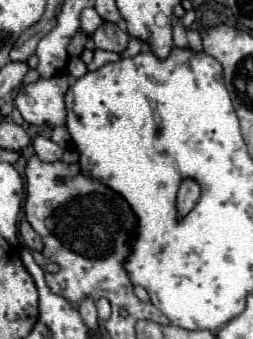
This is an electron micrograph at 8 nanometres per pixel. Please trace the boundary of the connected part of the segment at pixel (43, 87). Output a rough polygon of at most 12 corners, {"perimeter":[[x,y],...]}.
{"perimeter":[[68,74],[22,86],[16,108],[28,124],[66,124]]}

